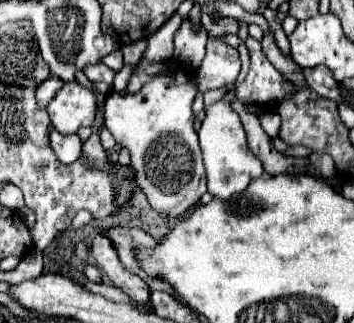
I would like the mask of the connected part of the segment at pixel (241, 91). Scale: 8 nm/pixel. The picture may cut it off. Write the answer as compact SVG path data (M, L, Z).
M248 37L246 47L250 51L250 69L242 85L238 85L236 97L256 103L256 105L280 103L282 97L292 91L292 87L282 79L282 75L264 57L260 49L260 41L254 41L252 37Z

